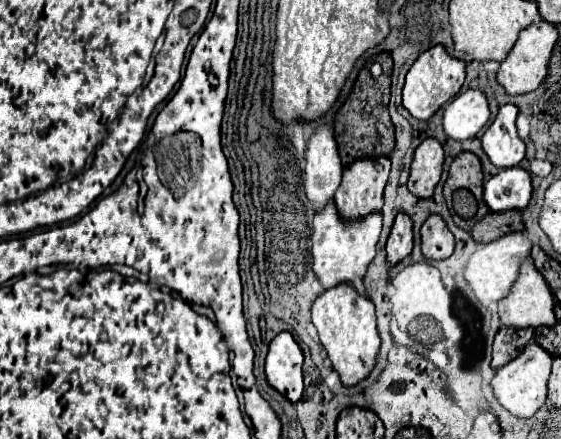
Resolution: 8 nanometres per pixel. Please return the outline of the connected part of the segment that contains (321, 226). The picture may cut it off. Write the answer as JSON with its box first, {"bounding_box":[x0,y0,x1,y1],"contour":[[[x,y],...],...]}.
{"bounding_box":[313,201,381,289],"contour":[[[329,201],[321,213],[315,213],[313,219],[313,271],[317,279],[321,281],[323,289],[329,289],[337,283],[353,283],[355,277],[363,277],[367,271],[367,265],[375,257],[375,245],[379,241],[381,233],[381,213],[369,213],[361,219],[347,221],[339,217],[335,201]]]}

